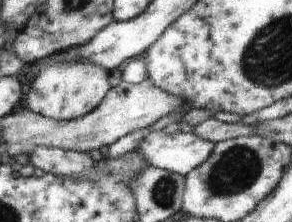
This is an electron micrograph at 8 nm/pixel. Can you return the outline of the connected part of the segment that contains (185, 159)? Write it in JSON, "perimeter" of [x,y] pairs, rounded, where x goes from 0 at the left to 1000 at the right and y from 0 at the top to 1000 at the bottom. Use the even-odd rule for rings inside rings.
{"perimeter":[[[545,572],[510,590],[466,671],[483,680],[510,743],[630,797],[702,734],[736,671],[736,644],[658,595],[565,599]]]}

